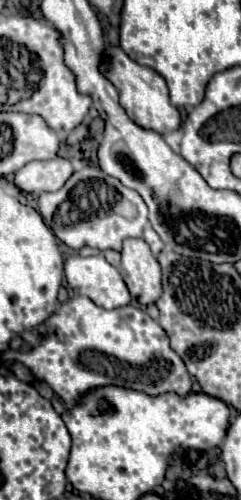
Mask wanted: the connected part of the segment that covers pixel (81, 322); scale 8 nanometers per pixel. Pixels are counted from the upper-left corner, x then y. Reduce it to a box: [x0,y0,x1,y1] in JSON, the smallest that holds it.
[24,296,192,406]

